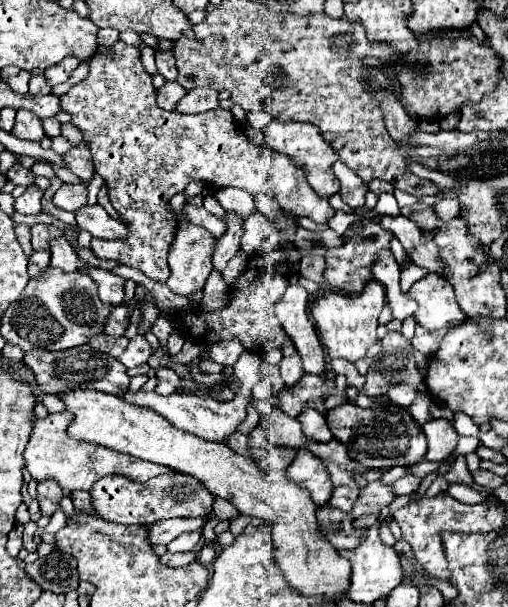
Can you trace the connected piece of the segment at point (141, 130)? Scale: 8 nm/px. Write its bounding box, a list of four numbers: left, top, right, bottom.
[60,41,334,283]

